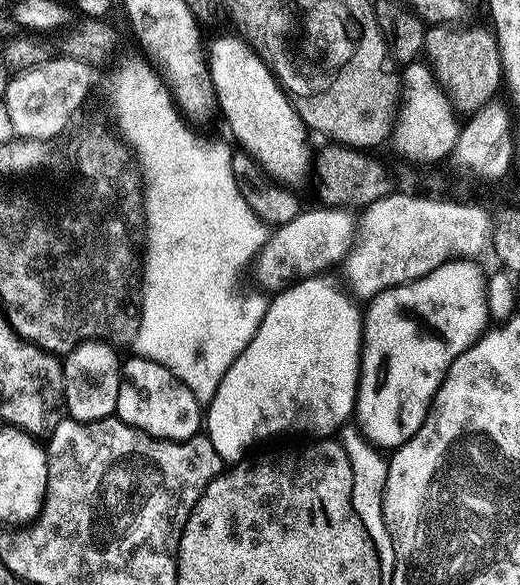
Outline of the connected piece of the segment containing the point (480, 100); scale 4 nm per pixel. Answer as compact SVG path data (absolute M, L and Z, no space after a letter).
M455 25L428 26L423 37L422 54L452 107L460 116L467 117L486 107L500 94L503 81L501 53L490 30L451 26Z

